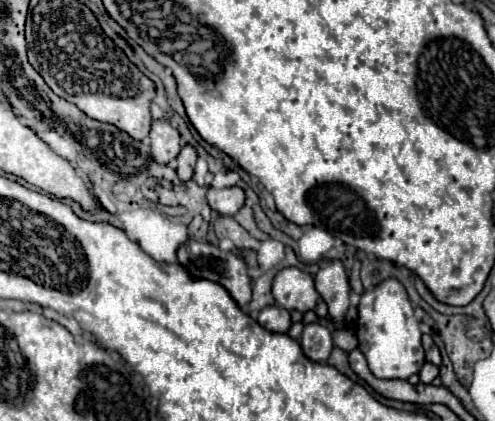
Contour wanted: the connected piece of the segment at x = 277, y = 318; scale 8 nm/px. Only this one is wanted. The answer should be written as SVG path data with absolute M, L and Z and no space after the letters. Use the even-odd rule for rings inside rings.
M268 306L268 308L264 308L264 310L260 312L258 324L264 326L266 330L270 330L270 332L280 332L280 334L284 334L284 332L290 330L292 320L290 320L288 310L278 308L278 306Z

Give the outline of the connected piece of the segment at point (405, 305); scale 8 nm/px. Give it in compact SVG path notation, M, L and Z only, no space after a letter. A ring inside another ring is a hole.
M388 278L384 282L380 282L374 290L366 290L360 296L358 320L356 320L356 338L358 338L358 348L366 356L370 372L376 378L408 380L412 374L418 374L420 368L424 366L424 350L422 350L422 344L420 344L420 322L414 316L412 304L410 304L408 294L406 294L406 288L396 278Z

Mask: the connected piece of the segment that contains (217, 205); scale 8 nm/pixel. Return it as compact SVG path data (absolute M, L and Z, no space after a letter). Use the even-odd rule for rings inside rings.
M238 186L232 188L210 188L207 193L207 202L212 210L220 216L234 216L244 206L244 190Z

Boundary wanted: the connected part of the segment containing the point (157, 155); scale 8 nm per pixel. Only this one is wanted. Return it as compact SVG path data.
M154 120L150 130L152 160L158 164L170 164L180 152L180 134L168 120Z

